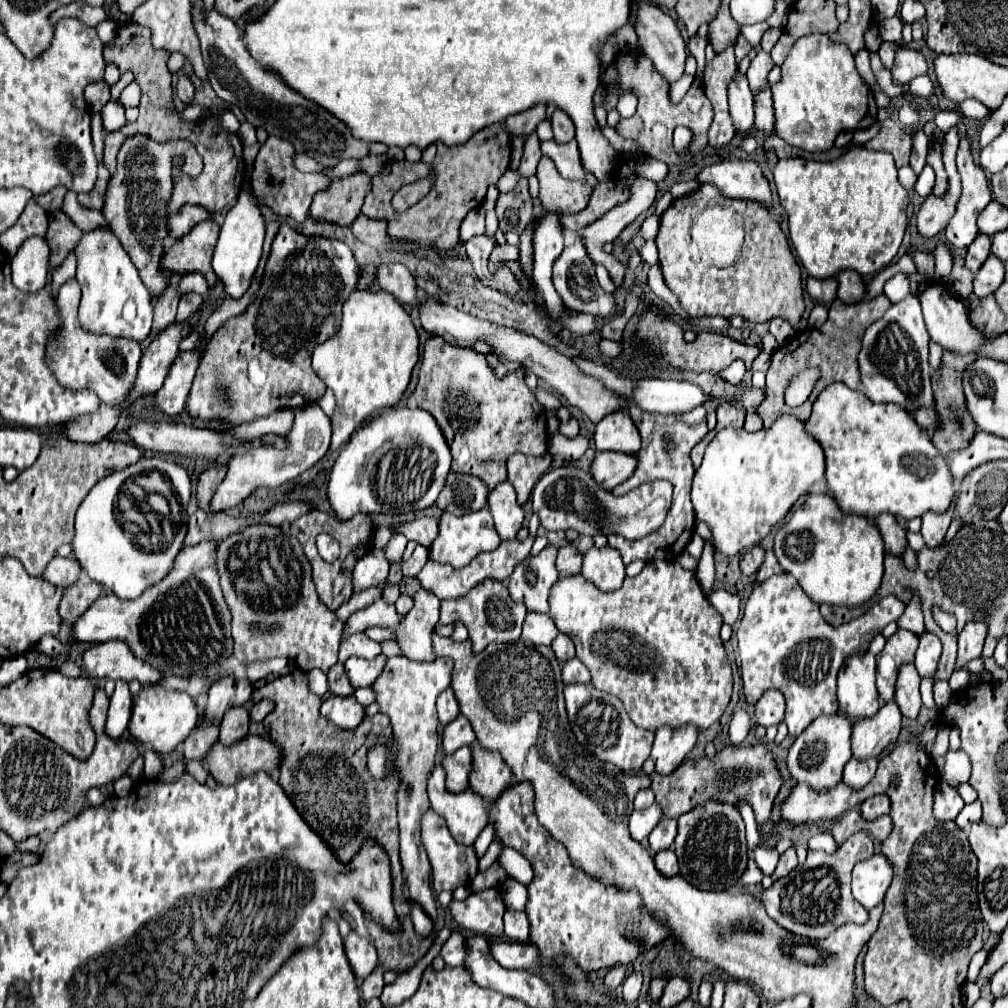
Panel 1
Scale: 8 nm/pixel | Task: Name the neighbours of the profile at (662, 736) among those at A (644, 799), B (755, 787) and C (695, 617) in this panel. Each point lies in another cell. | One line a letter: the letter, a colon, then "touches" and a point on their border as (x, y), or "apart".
A: apart
B: touches (675, 770)
C: touches (678, 727)

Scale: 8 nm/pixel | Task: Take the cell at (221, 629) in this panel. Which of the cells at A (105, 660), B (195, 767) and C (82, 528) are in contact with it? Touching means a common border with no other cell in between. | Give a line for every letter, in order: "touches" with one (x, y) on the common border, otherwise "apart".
A: touches (133, 653)
B: apart
C: touches (147, 588)

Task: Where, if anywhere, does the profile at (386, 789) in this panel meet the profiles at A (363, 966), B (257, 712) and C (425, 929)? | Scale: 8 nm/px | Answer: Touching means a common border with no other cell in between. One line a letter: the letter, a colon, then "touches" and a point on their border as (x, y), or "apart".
A: touches (378, 959)
B: touches (265, 698)
C: touches (412, 925)

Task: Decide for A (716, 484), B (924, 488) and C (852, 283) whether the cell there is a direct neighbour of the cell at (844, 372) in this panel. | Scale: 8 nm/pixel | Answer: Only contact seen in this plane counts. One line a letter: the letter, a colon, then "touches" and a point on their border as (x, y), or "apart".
A: touches (784, 415)
B: touches (825, 388)
C: touches (842, 301)

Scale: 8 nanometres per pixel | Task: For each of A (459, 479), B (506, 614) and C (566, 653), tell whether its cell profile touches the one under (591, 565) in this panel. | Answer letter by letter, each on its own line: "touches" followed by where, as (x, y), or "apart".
A: apart
B: apart
C: apart

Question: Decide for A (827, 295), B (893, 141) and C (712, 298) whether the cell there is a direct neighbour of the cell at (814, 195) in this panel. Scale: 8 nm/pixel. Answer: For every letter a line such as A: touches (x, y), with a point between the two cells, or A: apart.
A: touches (822, 278)
B: touches (876, 150)
C: touches (793, 252)

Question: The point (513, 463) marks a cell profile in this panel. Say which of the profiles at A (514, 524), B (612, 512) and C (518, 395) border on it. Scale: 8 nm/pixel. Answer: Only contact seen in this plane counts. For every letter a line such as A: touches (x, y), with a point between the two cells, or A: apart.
A: touches (515, 492)
B: touches (538, 481)
C: touches (521, 453)

